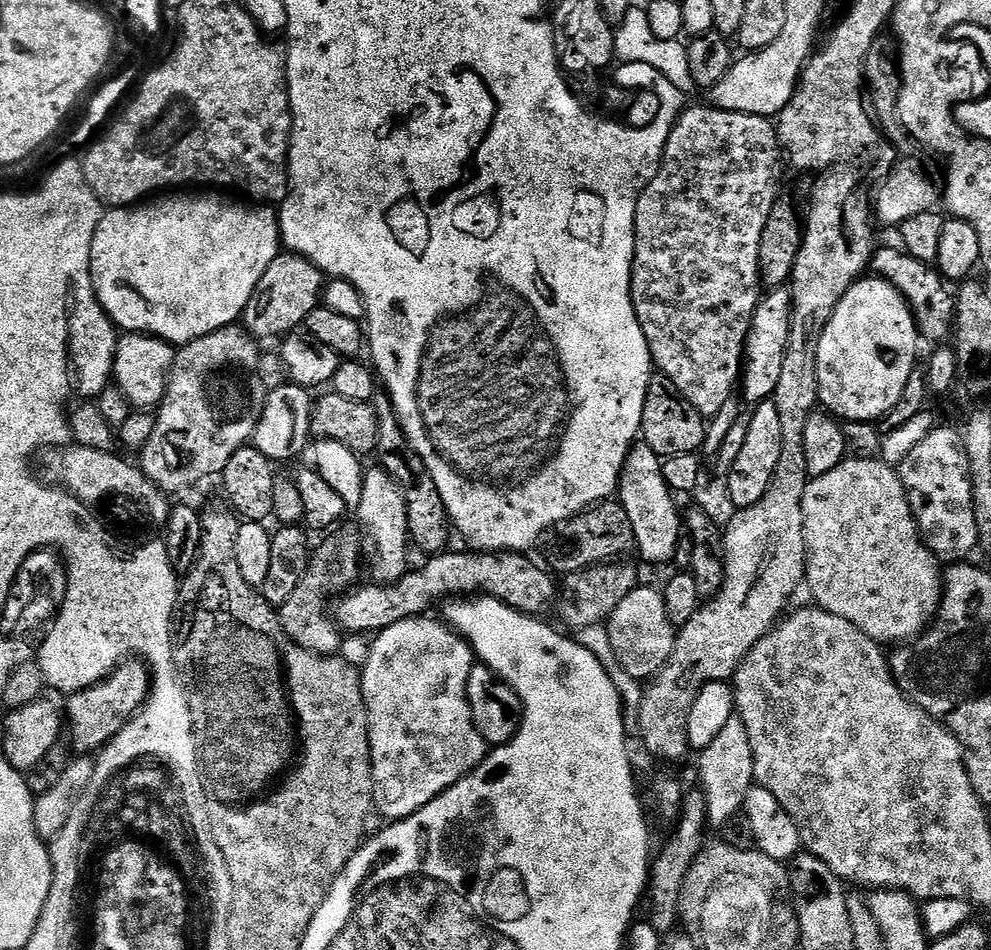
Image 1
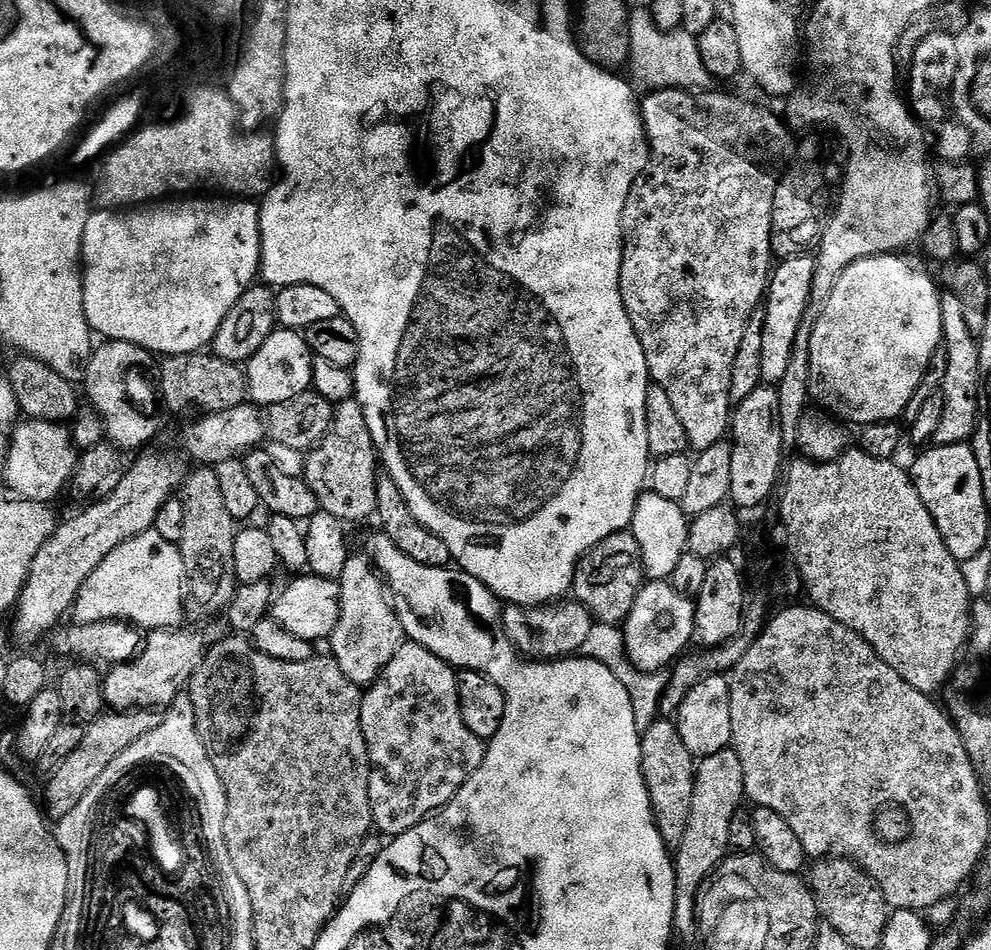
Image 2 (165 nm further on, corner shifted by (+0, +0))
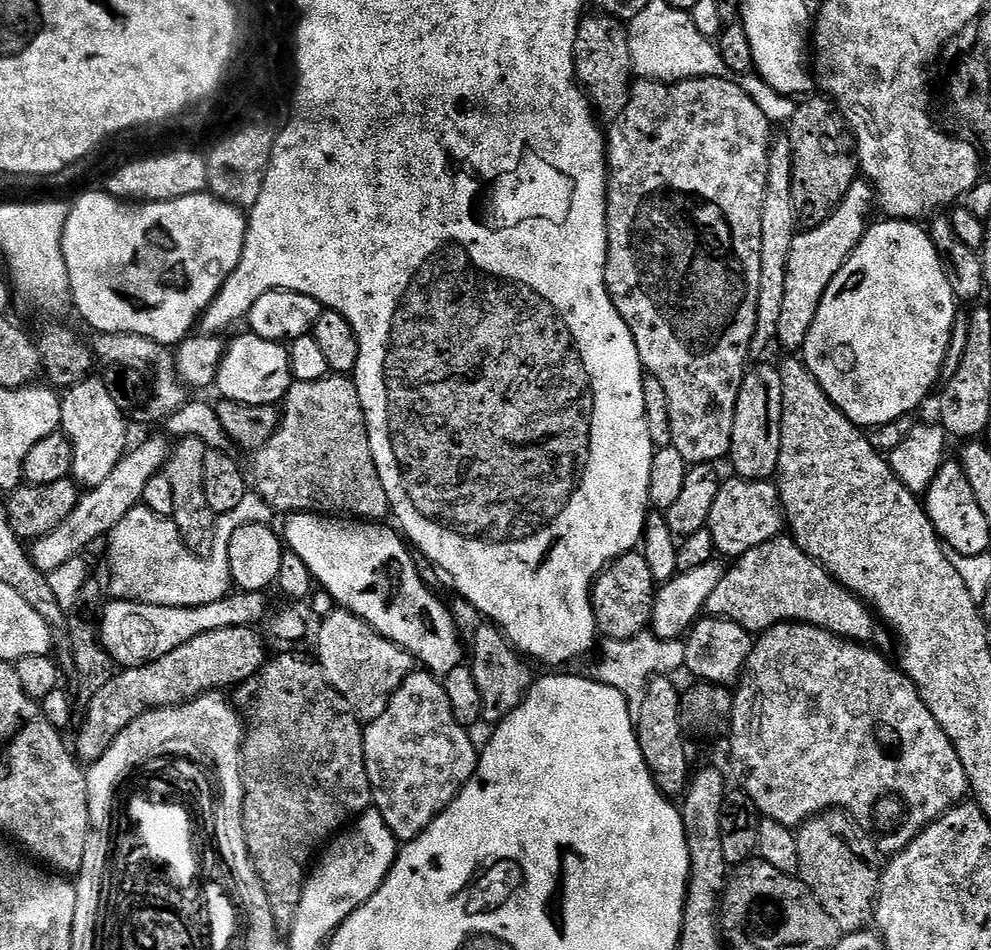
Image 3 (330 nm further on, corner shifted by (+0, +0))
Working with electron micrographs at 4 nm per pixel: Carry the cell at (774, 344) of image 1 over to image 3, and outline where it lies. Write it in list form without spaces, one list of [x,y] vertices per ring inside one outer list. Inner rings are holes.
[[[857,178],[850,186],[846,198],[818,226],[797,231],[794,247],[790,250],[790,266],[786,266],[786,295],[782,301],[782,314],[778,321],[776,335],[779,347],[785,348],[788,354],[801,351],[806,342],[806,334],[810,334],[810,326],[814,326],[814,314],[818,314],[818,306],[830,286],[830,282],[842,270],[850,254],[860,244],[860,239],[868,233],[873,223],[872,207],[877,207],[876,189],[867,179]]]

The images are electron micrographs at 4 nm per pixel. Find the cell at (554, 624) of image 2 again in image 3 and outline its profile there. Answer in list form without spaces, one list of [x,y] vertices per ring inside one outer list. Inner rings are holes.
[[[480,622],[470,640],[470,667],[474,682],[478,682],[478,694],[482,694],[482,717],[492,726],[505,720],[524,700],[524,695],[533,686],[533,665],[512,646],[512,641],[504,635],[495,623]]]

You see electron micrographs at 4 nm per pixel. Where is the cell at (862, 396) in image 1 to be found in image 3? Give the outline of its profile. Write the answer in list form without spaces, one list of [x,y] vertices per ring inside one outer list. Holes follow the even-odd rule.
[[[891,218],[881,219],[873,223],[868,233],[860,239],[860,244],[850,254],[850,258],[838,270],[836,277],[830,282],[822,302],[818,306],[818,314],[814,314],[814,326],[810,326],[810,334],[806,334],[806,342],[802,349],[804,365],[814,374],[818,386],[834,402],[838,410],[851,424],[855,424],[861,430],[871,430],[882,427],[886,423],[892,423],[903,416],[912,416],[915,408],[932,392],[935,384],[941,383],[940,372],[943,370],[943,359],[947,356],[947,347],[950,346],[952,327],[958,313],[958,301],[954,290],[950,290],[950,278],[946,278],[944,264],[940,261],[938,250],[934,246],[931,235],[919,227],[919,223],[911,220],[894,220]]]

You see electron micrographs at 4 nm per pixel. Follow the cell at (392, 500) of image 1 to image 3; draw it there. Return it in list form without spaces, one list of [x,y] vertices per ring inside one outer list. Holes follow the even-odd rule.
[[[335,610],[320,624],[320,633],[316,636],[316,652],[318,663],[330,686],[346,698],[351,706],[352,713],[362,722],[378,718],[388,708],[390,698],[402,686],[402,682],[414,670],[412,655],[405,648],[399,648],[393,640],[387,640],[382,634],[378,634],[366,623],[361,616],[355,616],[350,610]]]

